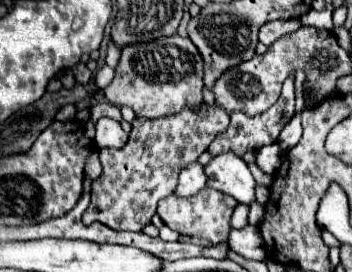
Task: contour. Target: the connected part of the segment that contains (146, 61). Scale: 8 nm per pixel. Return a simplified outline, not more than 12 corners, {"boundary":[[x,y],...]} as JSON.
{"boundary":[[176,34],[124,48],[104,88],[136,118],[202,106],[204,60]]}

